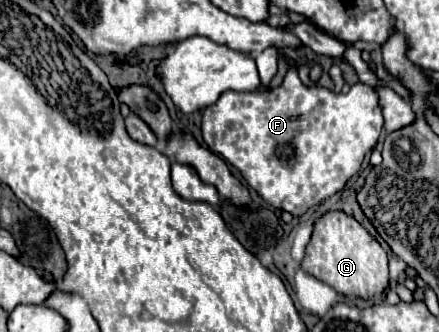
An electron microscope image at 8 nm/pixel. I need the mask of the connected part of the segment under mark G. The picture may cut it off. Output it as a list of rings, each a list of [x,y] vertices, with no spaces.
[[[327,212],[315,222],[315,230],[301,268],[343,296],[367,300],[383,294],[389,284],[387,252],[353,216],[347,216],[345,212]]]

